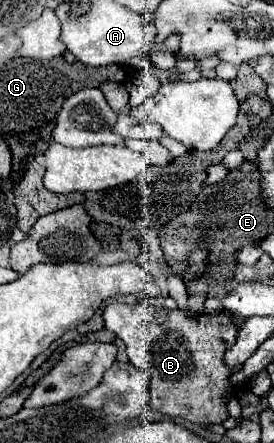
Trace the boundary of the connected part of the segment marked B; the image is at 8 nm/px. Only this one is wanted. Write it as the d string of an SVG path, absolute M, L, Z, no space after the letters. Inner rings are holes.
M146 301L125 305L109 303L103 311L105 327L123 343L129 361L149 371L149 407L169 417L183 417L195 425L223 423L229 413L223 395L231 371L223 365L223 353L235 343L237 327L227 313L187 317L179 309L163 311L169 315L165 325L153 323L154 308Z

